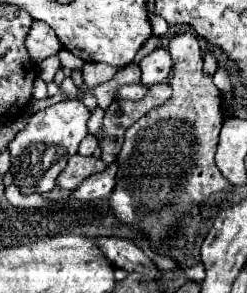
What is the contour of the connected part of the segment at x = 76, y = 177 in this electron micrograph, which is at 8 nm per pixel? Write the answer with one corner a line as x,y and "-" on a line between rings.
73,155
67,163
67,167
63,169
63,173
57,177
57,185
61,189
67,189
67,191
75,191
89,175
93,173
99,173
103,171
105,165
103,161
97,157
97,155
89,155
89,157
83,157
83,155

